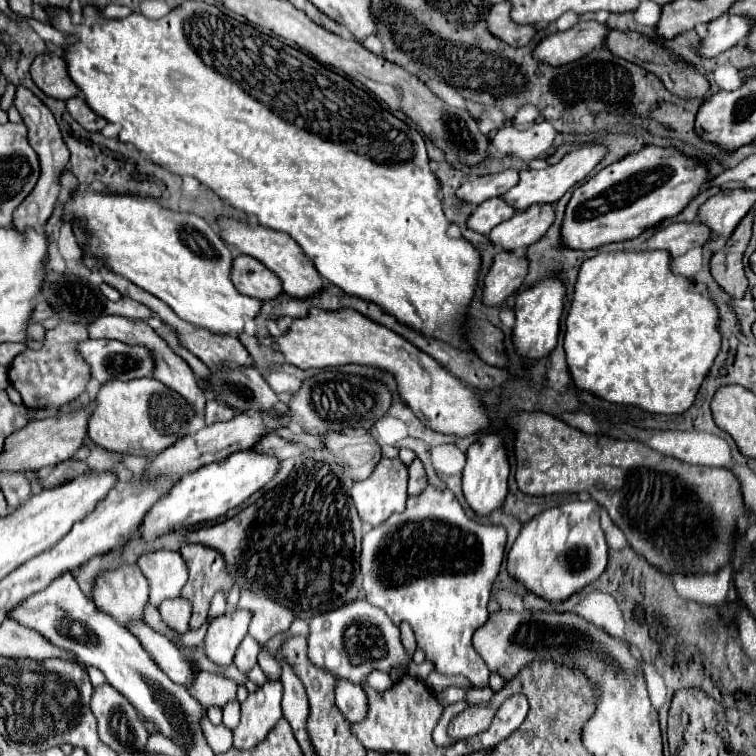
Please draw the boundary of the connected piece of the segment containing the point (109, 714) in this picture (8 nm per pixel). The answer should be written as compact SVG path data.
M112 685L94 691L90 709L98 721L98 737L116 753L140 751L148 741L148 731L138 719L138 711Z

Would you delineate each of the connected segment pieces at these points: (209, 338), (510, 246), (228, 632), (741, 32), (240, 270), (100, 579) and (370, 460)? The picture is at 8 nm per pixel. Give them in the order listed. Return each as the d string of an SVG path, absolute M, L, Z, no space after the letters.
M100 271L100 273L102 273L102 279L108 285L112 285L114 289L118 289L124 297L130 297L130 299L146 305L156 317L160 317L178 335L178 343L184 349L188 349L190 353L194 353L206 367L210 367L210 371L216 371L224 361L234 363L234 365L252 365L252 357L248 355L244 345L238 341L238 337L234 337L234 335L216 335L216 333L206 331L202 327L194 327L194 325L178 319L178 315L174 315L174 311L170 311L170 307L166 307L166 303L162 303L160 299L154 299L154 295L146 295L146 291L142 291L140 287L134 287L132 283L126 283L126 279L118 279L118 275L110 275L110 271Z
M530 207L530 211L524 211L522 215L514 215L512 219L496 225L488 239L490 243L502 247L510 253L520 253L528 245L536 243L552 225L554 221L554 209L550 207Z
M234 609L216 617L206 633L206 657L216 665L232 665L234 653L240 641L248 633L252 613L244 609Z
M726 13L708 25L708 35L702 39L698 55L704 59L716 57L718 53L742 41L746 37L746 31L750 31L750 23L746 23L746 19L738 19L738 15Z
M238 255L232 261L230 279L242 295L260 301L270 301L282 291L280 279L276 279L276 275L270 275L270 271L266 271L258 259L250 259L248 255Z
M136 565L98 573L92 587L92 601L122 625L144 619L142 609L148 601L148 581Z
M328 433L326 447L336 463L346 467L350 479L366 479L374 471L374 463L380 461L380 447L370 435Z

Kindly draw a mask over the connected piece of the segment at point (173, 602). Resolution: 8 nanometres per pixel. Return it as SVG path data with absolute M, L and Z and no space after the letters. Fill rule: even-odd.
M168 599L168 601L162 601L158 605L158 611L160 611L160 617L162 621L172 629L172 631L178 631L178 633L186 633L188 631L188 621L190 621L190 603L182 601L182 599Z

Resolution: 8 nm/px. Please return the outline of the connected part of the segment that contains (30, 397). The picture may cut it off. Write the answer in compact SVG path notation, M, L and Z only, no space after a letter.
M60 323L54 329L46 331L40 349L26 349L14 357L8 367L8 377L28 407L60 407L76 399L86 389L86 383L90 381L90 367L86 367L86 363L82 363L82 357L74 353L74 347L86 337L88 331L84 325Z

